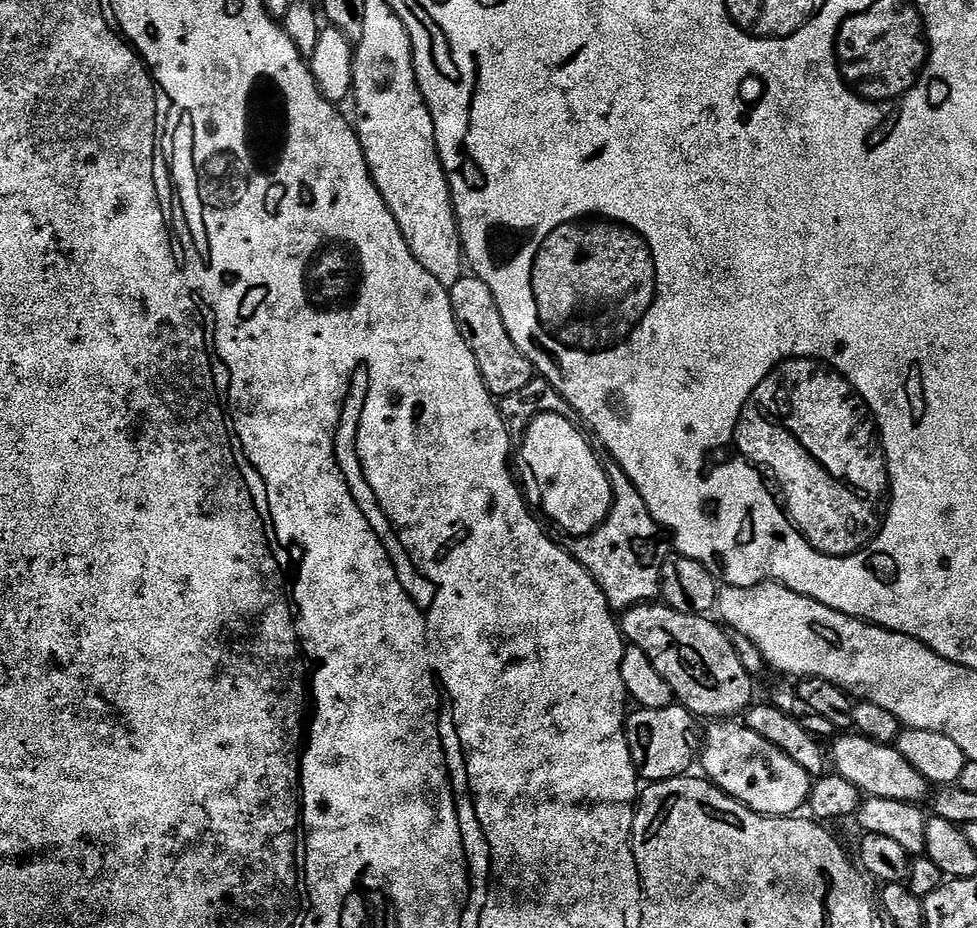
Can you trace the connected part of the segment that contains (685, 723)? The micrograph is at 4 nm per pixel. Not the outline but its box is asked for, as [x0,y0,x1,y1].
[624,702,698,782]

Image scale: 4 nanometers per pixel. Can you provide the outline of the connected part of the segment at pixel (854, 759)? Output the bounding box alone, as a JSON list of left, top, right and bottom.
[830,734,930,805]

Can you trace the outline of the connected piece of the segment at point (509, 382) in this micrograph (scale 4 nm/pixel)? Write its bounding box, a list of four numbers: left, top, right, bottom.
[451,274,534,397]

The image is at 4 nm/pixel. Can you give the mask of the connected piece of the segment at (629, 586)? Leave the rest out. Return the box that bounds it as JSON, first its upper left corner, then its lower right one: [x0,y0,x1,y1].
[570,459,660,610]

